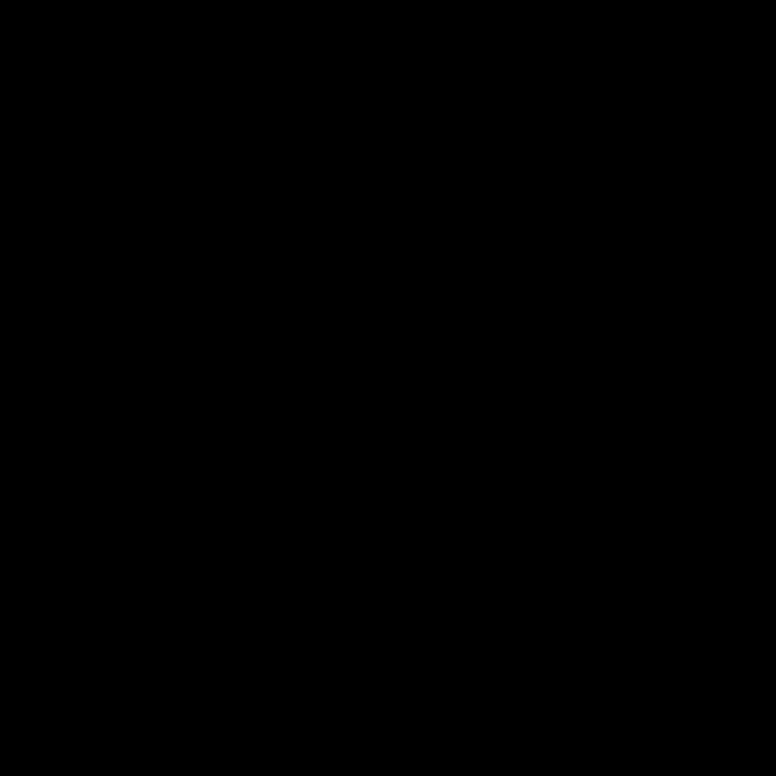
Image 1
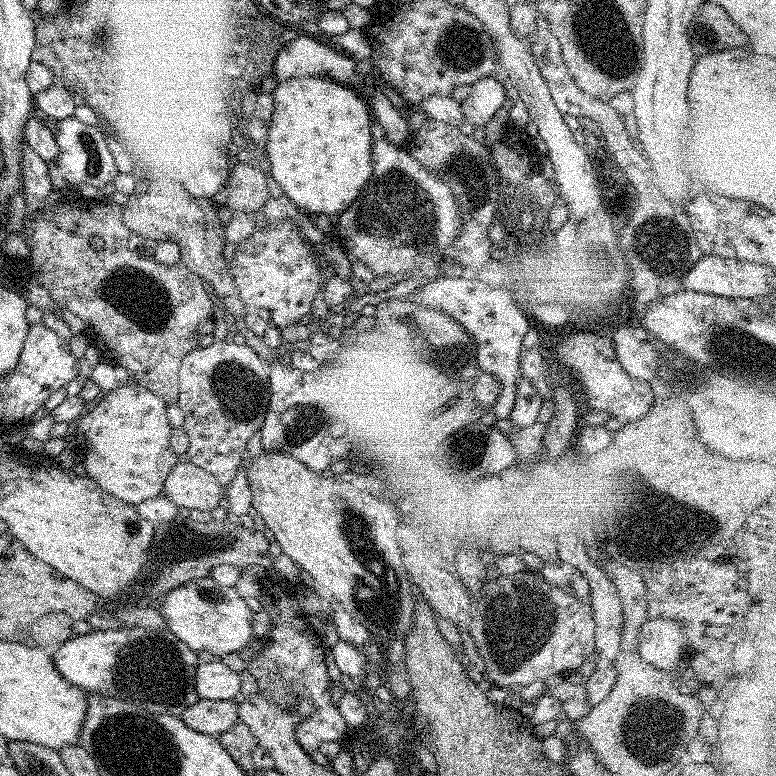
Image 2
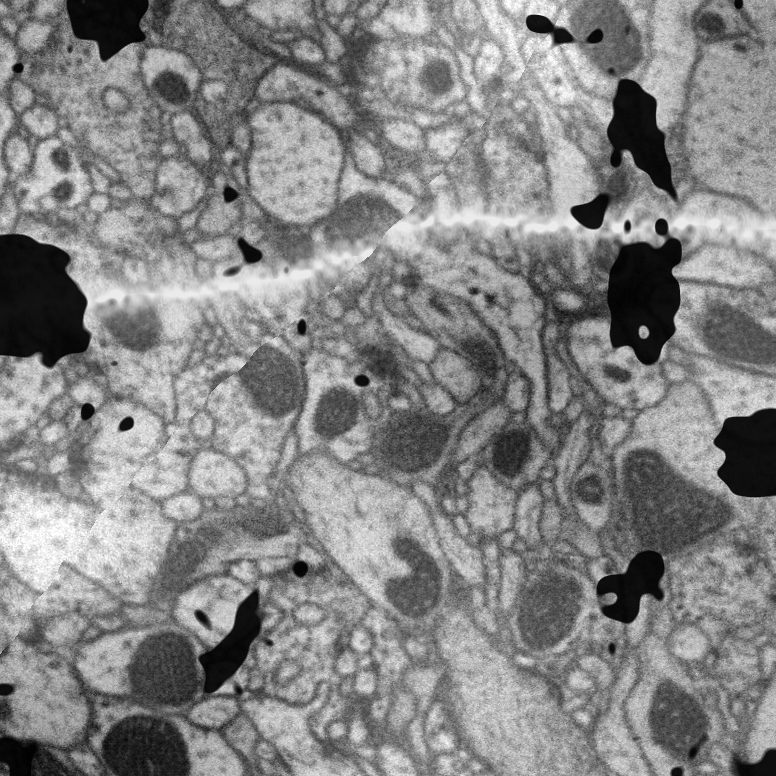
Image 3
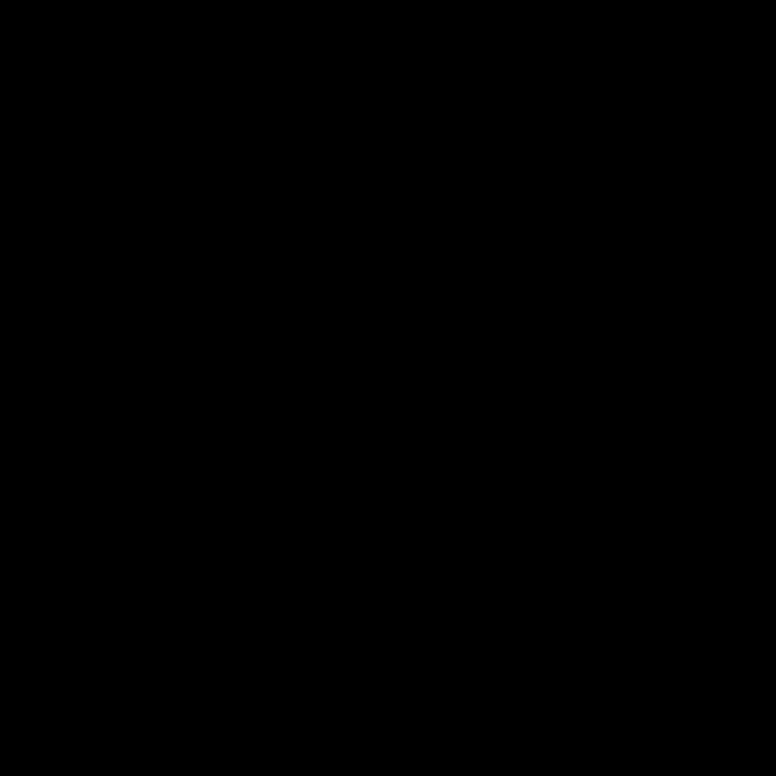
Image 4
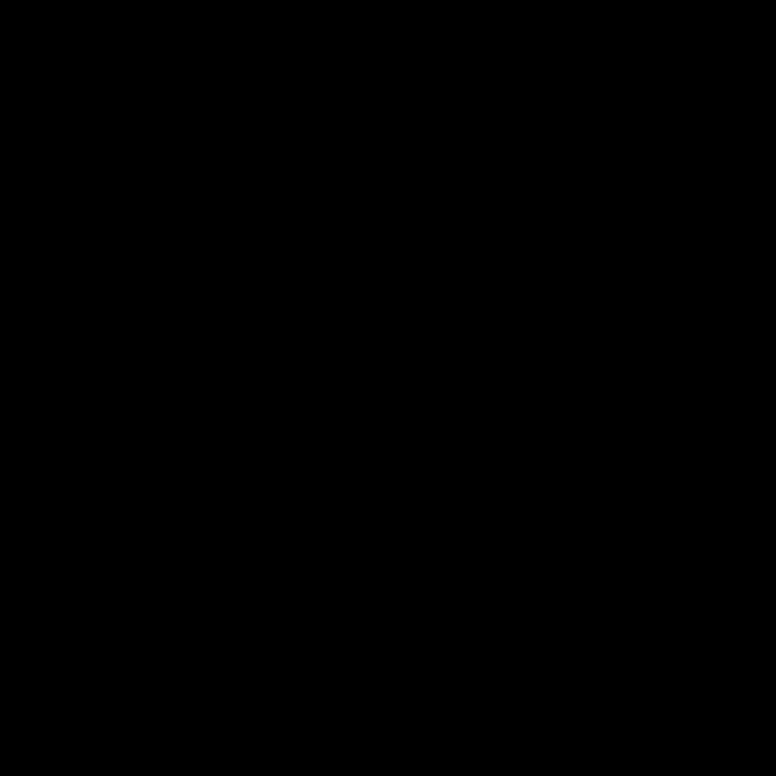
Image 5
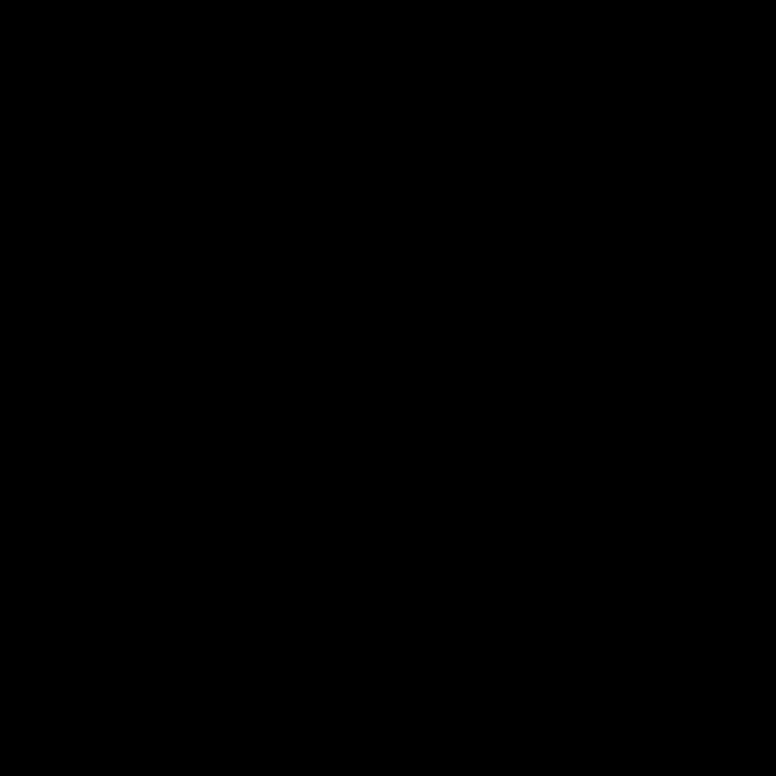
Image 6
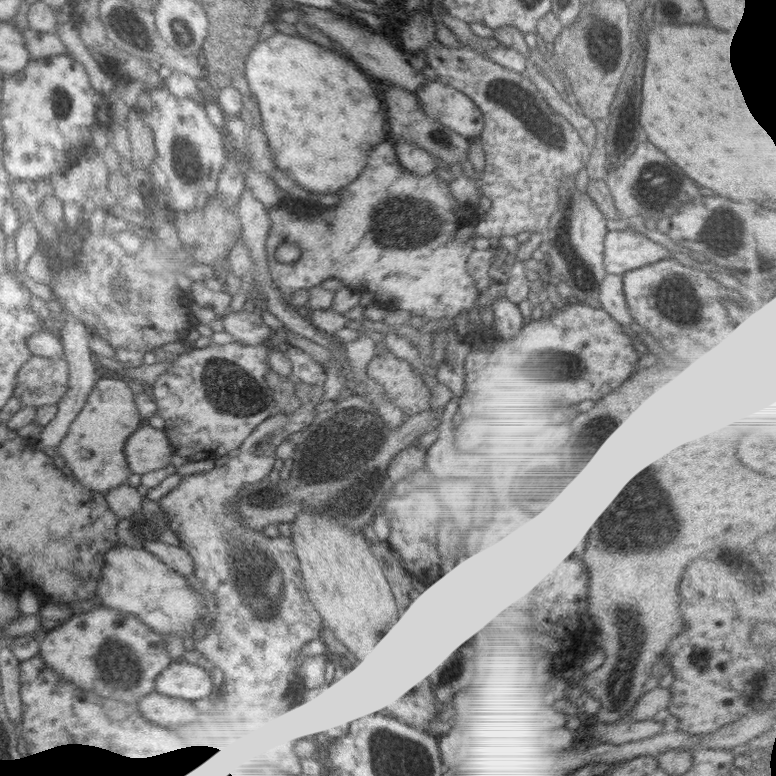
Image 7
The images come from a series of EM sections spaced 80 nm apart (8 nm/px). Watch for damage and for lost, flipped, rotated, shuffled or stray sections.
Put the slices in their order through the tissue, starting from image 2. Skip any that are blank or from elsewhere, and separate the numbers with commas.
2, 3, 7

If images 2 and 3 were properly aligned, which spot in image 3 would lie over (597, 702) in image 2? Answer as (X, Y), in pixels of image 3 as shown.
(628, 690)

